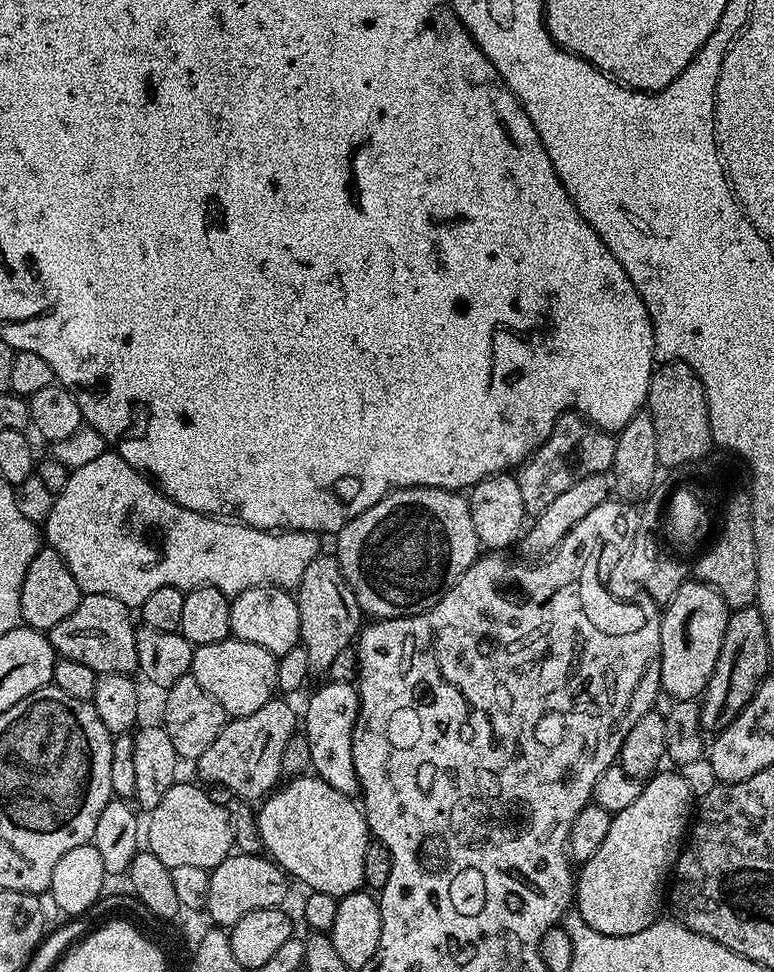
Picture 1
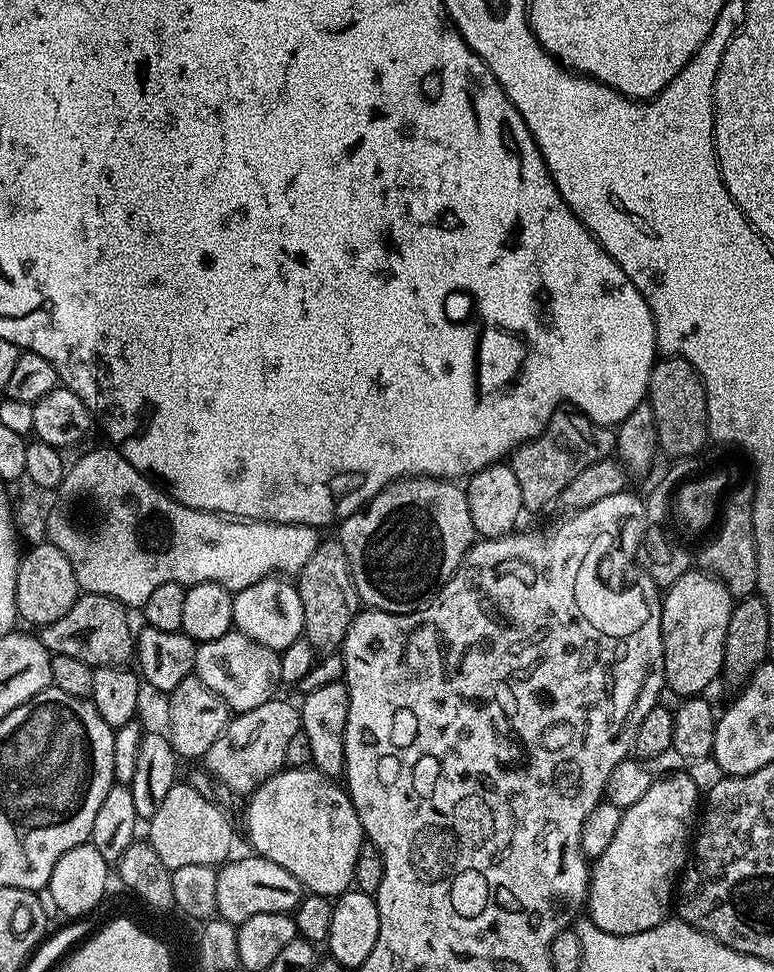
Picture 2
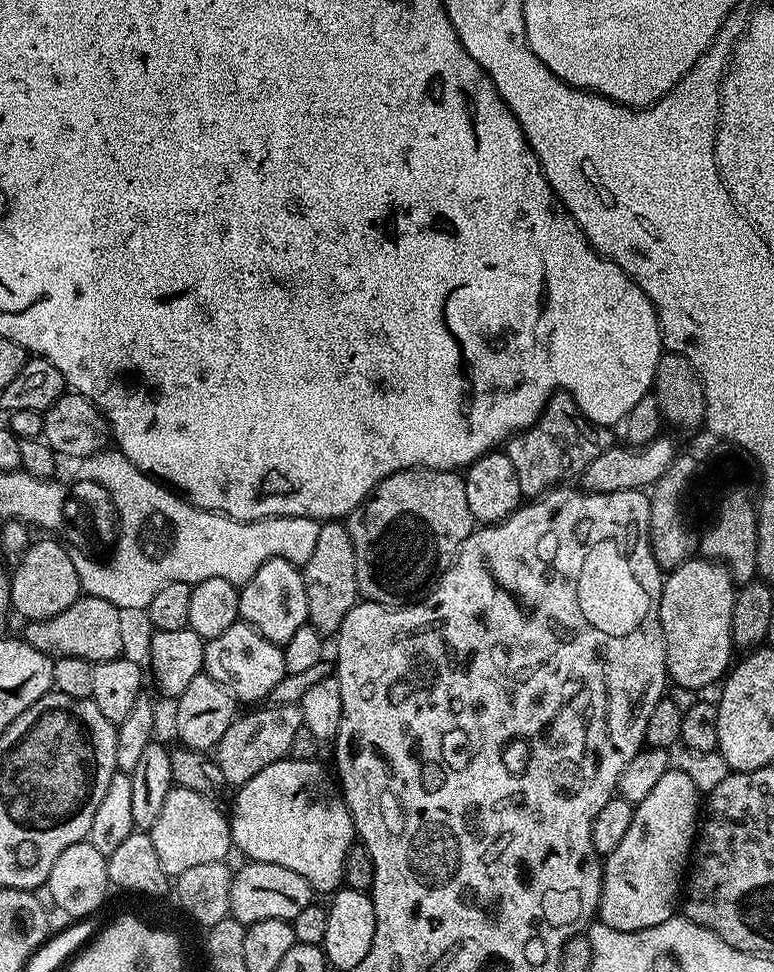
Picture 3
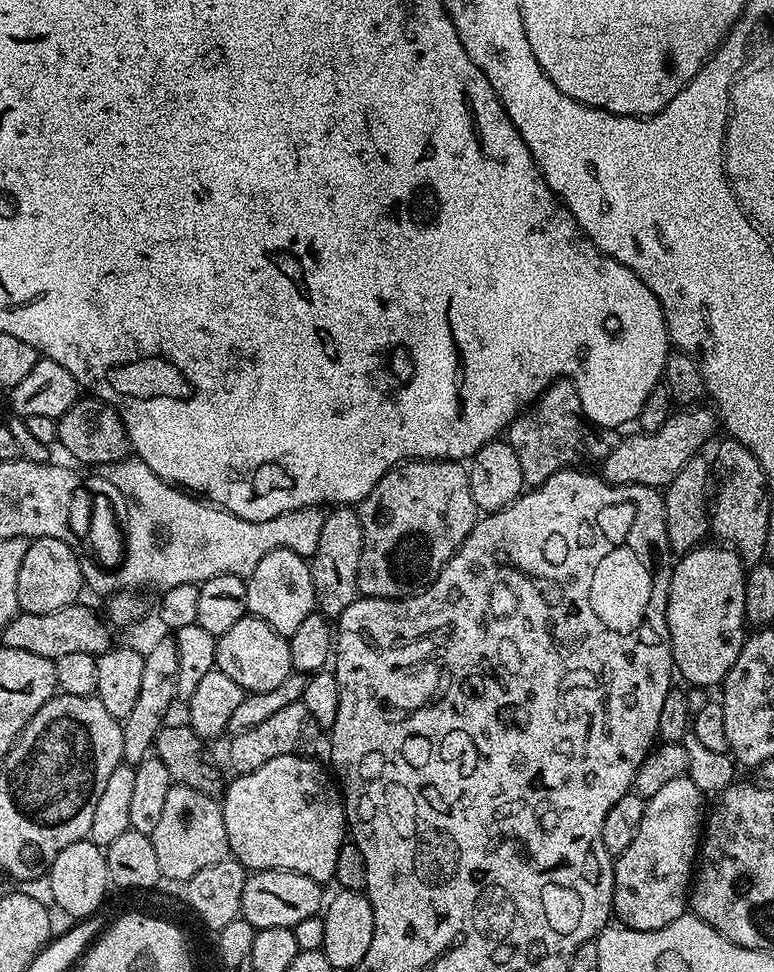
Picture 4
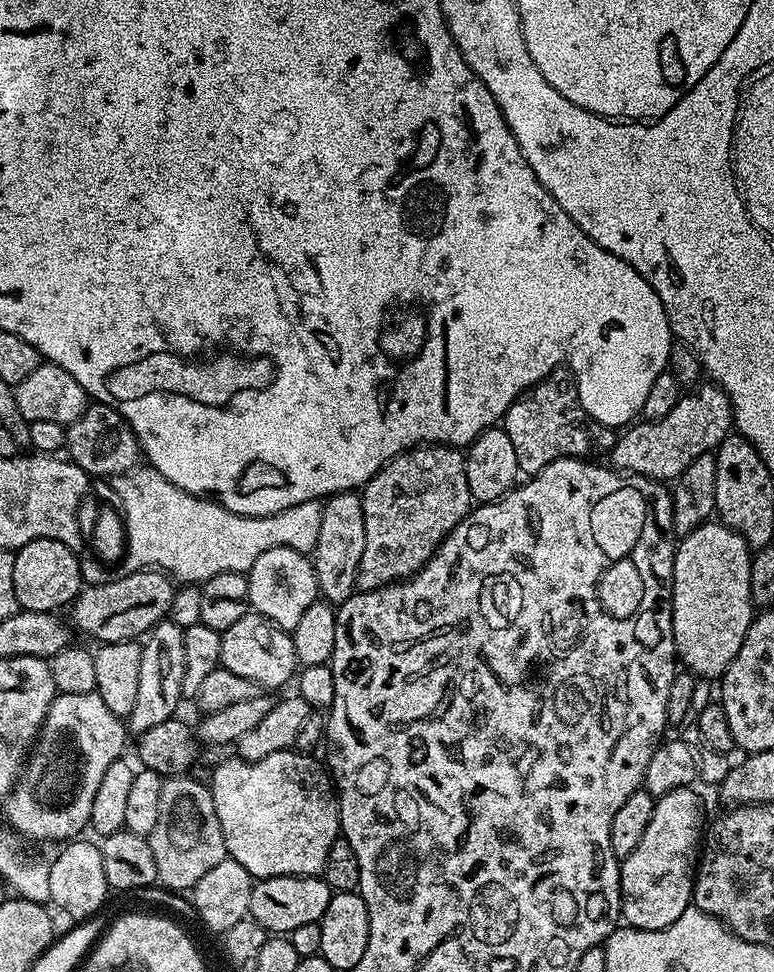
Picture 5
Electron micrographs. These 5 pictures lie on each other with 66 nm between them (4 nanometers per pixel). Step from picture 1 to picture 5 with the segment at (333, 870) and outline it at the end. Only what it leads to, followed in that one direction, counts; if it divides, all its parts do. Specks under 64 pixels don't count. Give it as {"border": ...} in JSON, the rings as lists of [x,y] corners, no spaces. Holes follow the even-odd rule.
{"border":[[[297,750],[270,754],[261,760],[243,760],[233,754],[212,772],[210,787],[214,810],[222,826],[227,855],[237,860],[254,878],[320,876],[324,871],[330,846],[334,846],[341,835],[340,806],[325,765],[311,759],[314,759],[311,755]]]}

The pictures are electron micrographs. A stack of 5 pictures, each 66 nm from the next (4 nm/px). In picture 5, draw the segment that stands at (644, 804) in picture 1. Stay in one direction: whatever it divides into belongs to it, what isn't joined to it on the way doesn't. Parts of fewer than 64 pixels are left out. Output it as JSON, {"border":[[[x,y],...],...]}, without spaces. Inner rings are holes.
{"border":[[[679,788],[656,801],[656,813],[650,826],[629,856],[620,865],[620,914],[623,923],[638,930],[662,930],[670,926],[692,904],[692,888],[696,885],[696,865],[702,852],[700,810],[702,802],[692,788]]]}

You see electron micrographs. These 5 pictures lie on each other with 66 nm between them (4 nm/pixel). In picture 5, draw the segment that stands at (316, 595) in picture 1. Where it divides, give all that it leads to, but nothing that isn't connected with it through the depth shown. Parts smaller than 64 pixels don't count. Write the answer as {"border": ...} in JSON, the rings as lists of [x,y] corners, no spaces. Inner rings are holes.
{"border":[[[356,490],[336,492],[323,501],[322,526],[318,529],[318,542],[314,549],[316,587],[325,601],[339,606],[357,591],[356,575],[366,546],[364,501]]]}

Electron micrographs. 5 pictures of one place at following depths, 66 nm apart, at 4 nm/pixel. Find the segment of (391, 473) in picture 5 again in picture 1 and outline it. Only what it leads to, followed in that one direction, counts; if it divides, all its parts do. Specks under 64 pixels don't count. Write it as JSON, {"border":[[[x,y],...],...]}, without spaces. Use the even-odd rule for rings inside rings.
{"border":[[[397,488],[394,492],[388,492],[378,502],[374,502],[374,506],[370,506],[370,510],[366,510],[354,519],[346,521],[340,531],[335,533],[334,540],[336,540],[334,555],[340,564],[340,569],[350,586],[350,590],[354,594],[356,605],[359,606],[365,617],[377,620],[393,620],[394,618],[417,616],[423,612],[428,612],[444,597],[444,591],[450,586],[454,586],[454,582],[458,582],[461,574],[474,563],[482,552],[480,539],[474,530],[474,518],[468,505],[467,495],[460,492],[451,492],[445,488]]]}

